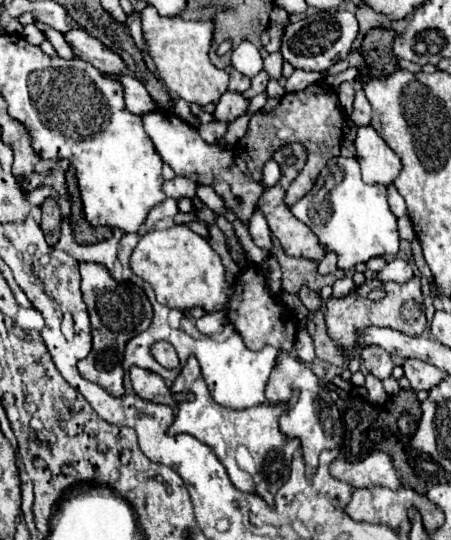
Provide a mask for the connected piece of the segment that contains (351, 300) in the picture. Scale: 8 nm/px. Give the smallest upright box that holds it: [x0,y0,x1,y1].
[326,276,428,358]

